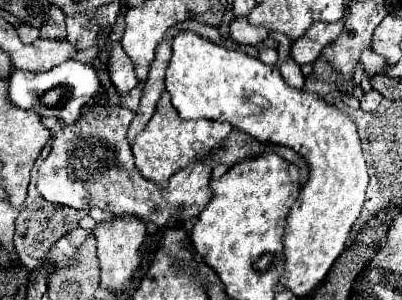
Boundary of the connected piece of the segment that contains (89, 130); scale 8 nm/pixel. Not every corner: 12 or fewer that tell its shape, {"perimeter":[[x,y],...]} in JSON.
{"perimeter":[[97,103],[39,167],[49,203],[189,225],[211,199],[209,159],[165,187],[125,139],[135,113]]}

